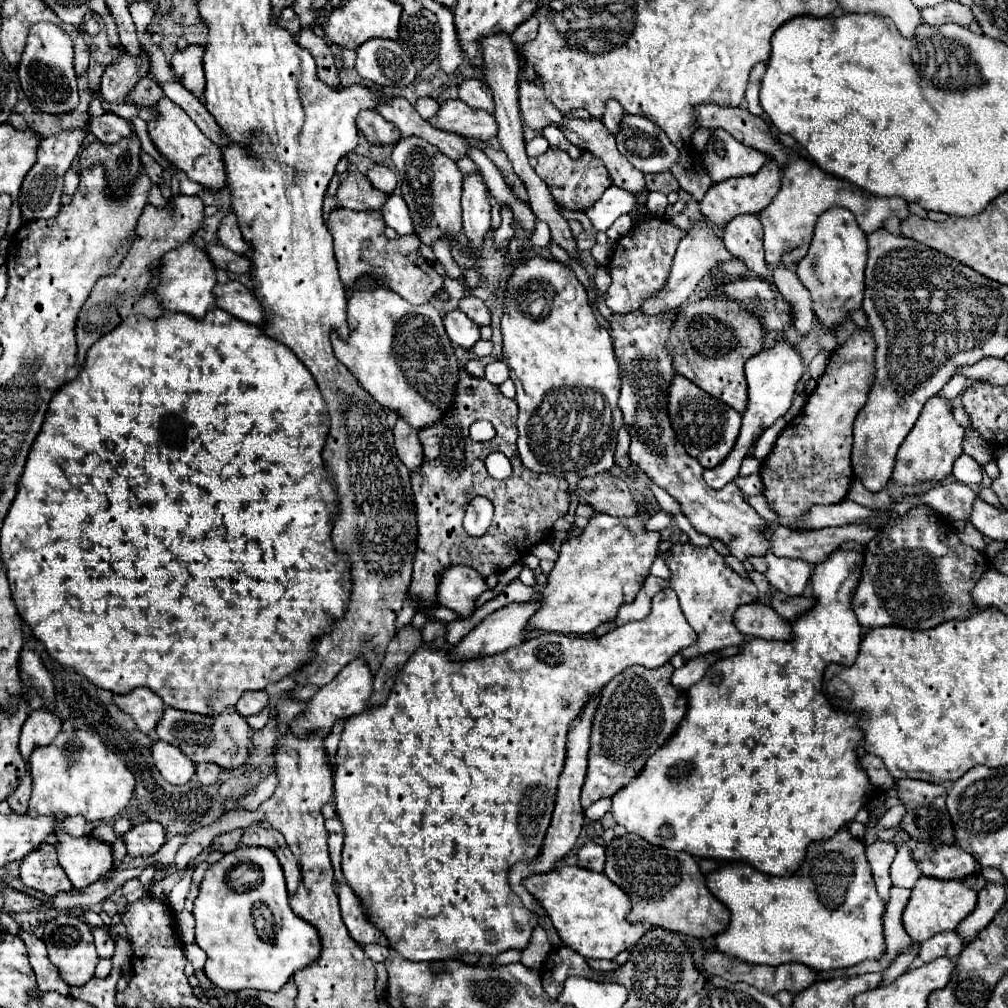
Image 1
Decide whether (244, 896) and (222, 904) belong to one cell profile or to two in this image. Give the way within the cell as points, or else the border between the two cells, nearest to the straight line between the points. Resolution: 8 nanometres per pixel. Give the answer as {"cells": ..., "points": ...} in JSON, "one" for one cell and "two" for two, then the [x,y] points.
{"cells":"one","points":[[234,903]]}

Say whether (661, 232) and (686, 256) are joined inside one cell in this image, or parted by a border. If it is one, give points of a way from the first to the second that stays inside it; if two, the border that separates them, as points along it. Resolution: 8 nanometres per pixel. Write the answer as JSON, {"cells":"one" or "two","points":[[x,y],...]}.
{"cells":"two","points":[[639,310],[642,302],[654,294],[656,290],[659,290],[664,285],[664,282],[666,282],[677,247],[686,233]]}

